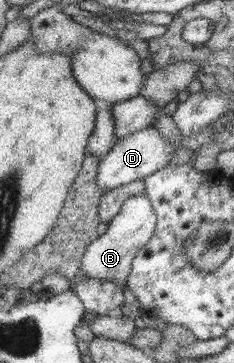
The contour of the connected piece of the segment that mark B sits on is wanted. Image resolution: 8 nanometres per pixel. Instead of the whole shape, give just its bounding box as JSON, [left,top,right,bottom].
[69,194,157,292]

